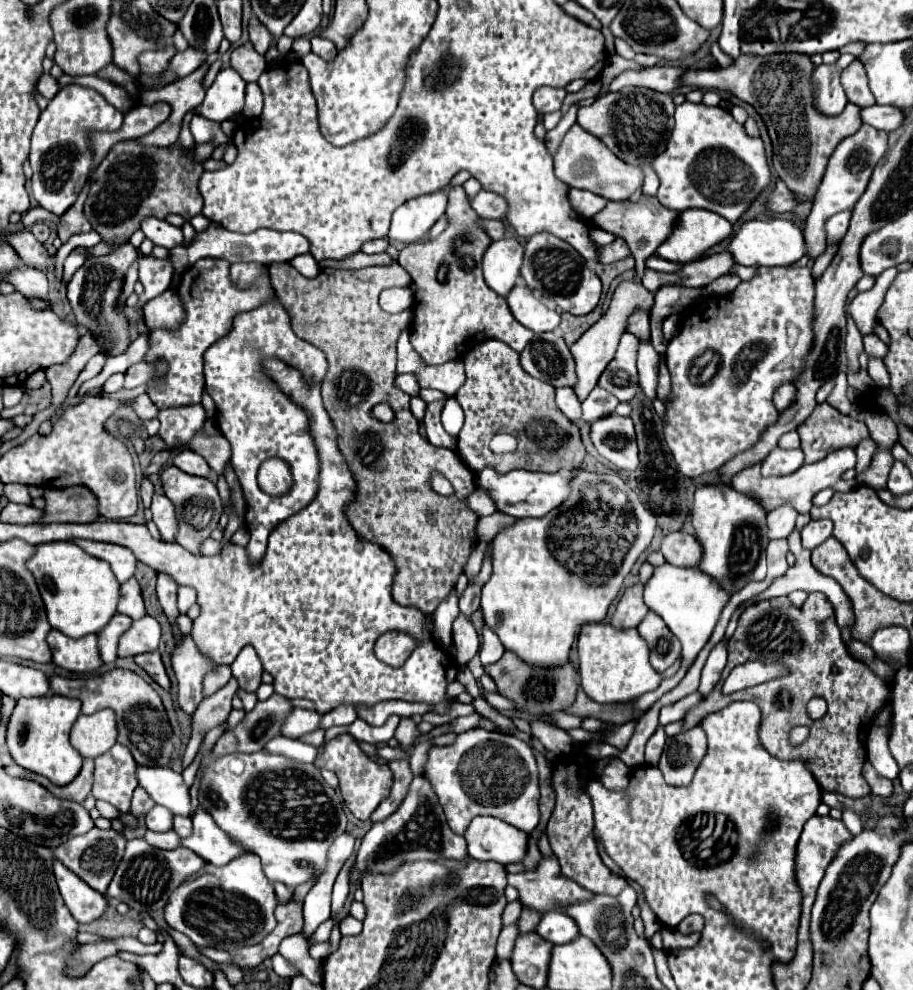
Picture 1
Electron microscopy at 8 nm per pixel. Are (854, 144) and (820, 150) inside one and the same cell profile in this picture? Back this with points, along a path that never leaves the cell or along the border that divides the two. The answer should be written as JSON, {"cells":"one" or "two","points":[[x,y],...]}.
{"cells":"two","points":[[806,220],[811,212],[814,196],[821,184],[821,179],[825,174],[828,160],[831,158],[833,151],[846,136],[856,133],[862,124]]}

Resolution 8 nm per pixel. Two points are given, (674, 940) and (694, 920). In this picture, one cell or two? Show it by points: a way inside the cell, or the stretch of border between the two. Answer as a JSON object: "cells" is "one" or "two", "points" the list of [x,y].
{"cells":"two","points":[[676,928],[676,930],[679,930],[682,934],[693,934],[694,932],[700,932]]}

